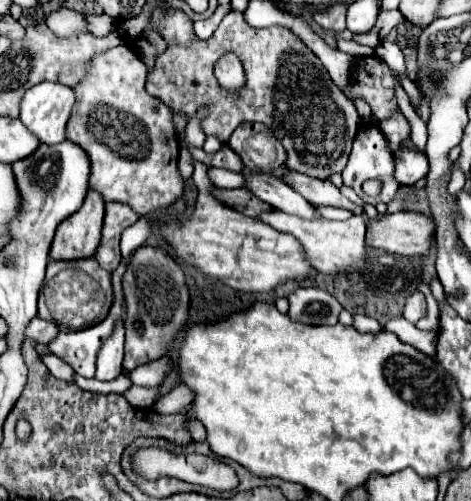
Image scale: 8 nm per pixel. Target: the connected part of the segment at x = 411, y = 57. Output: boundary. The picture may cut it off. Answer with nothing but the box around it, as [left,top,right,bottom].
[405,48,417,80]

